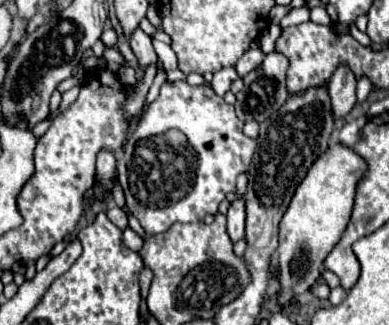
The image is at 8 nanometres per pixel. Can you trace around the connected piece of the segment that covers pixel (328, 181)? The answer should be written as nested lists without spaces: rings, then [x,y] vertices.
[[[333,144],[325,150],[325,156],[321,160],[313,162],[313,168],[309,168],[305,180],[297,186],[297,192],[293,194],[293,200],[287,208],[287,212],[281,218],[279,226],[279,302],[287,306],[295,294],[301,294],[309,290],[315,280],[321,274],[321,264],[327,258],[327,254],[333,250],[333,246],[339,242],[351,210],[353,200],[357,192],[357,184],[361,176],[365,176],[365,160],[353,152],[353,148],[347,148],[343,144]]]

